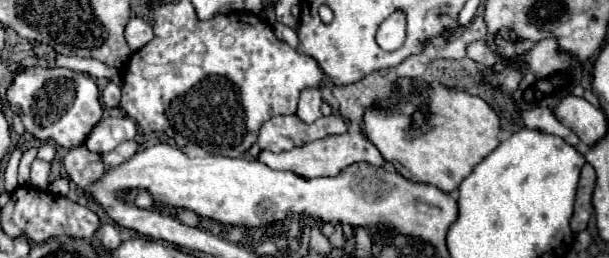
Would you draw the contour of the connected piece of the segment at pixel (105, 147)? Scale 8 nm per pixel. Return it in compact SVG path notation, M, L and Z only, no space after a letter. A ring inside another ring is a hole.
M129 116L123 118L101 118L99 124L87 136L87 148L91 152L109 152L117 148L117 144L133 140L137 134L137 122Z

